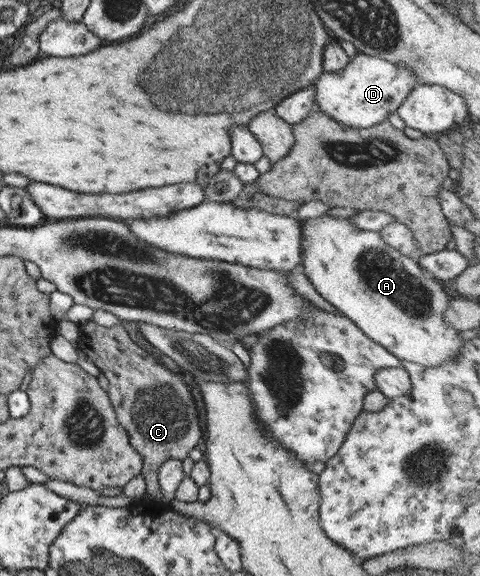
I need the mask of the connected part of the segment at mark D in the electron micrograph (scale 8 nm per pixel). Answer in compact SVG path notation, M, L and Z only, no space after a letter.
M358 51L343 69L338 72L323 72L316 79L315 109L322 109L326 116L346 126L368 128L396 113L417 84L416 73L407 66Z

